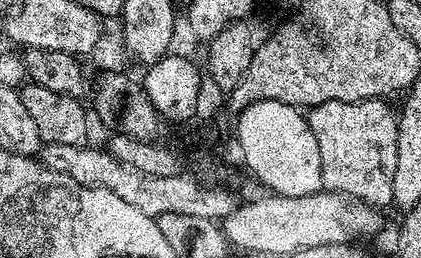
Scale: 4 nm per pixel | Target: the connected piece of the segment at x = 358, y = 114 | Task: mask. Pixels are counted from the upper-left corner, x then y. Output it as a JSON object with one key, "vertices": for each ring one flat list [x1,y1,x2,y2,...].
{"vertices":[[382,99,373,101,329,101,313,106,309,110,308,120,312,135,316,135,316,143,320,147,320,155,316,158,317,168,322,169,323,190,331,193,343,193,346,197,353,197,355,201,362,201,366,205,375,207,389,206,394,200,392,183,396,171,396,147,398,146,398,117,386,106]]}

